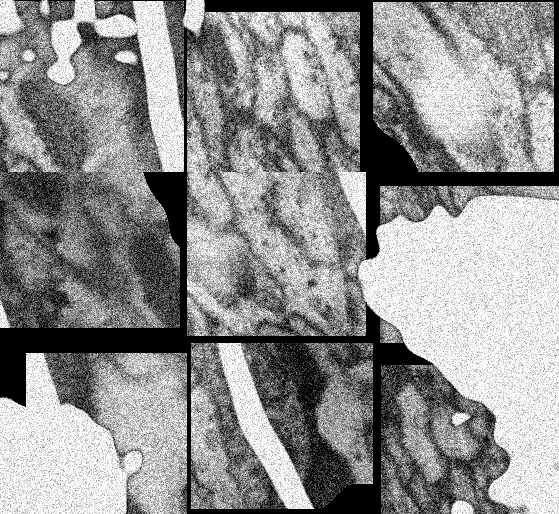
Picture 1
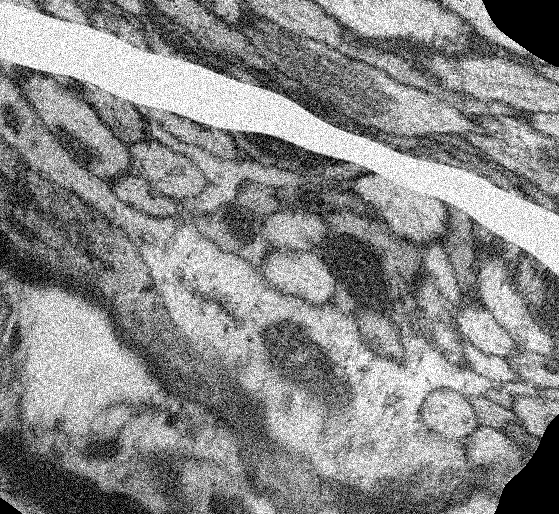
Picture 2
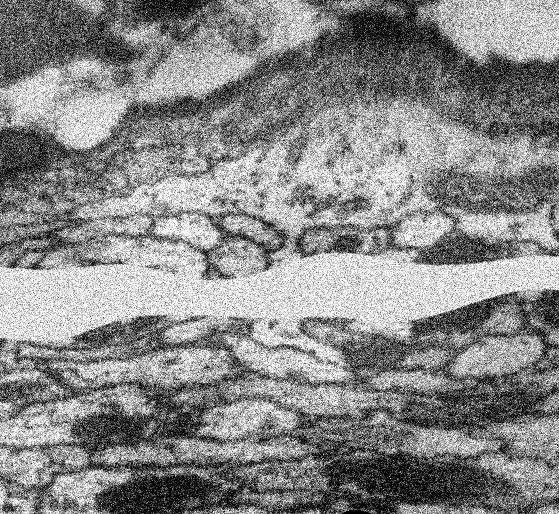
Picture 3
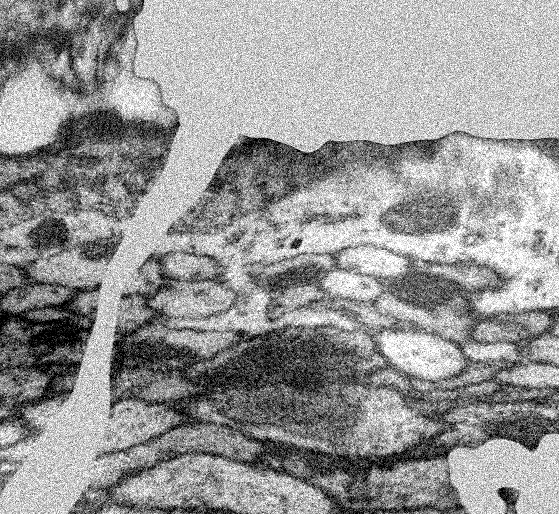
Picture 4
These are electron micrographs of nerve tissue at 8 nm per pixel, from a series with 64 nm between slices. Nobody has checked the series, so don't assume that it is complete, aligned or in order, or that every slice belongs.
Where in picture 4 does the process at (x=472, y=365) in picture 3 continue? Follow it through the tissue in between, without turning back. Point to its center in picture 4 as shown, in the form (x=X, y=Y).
(x=428, y=357)

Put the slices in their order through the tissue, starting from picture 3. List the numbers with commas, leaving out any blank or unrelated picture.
3, 1, 2, 4

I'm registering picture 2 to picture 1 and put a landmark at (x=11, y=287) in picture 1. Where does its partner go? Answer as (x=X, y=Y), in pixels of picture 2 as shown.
(x=213, y=405)

